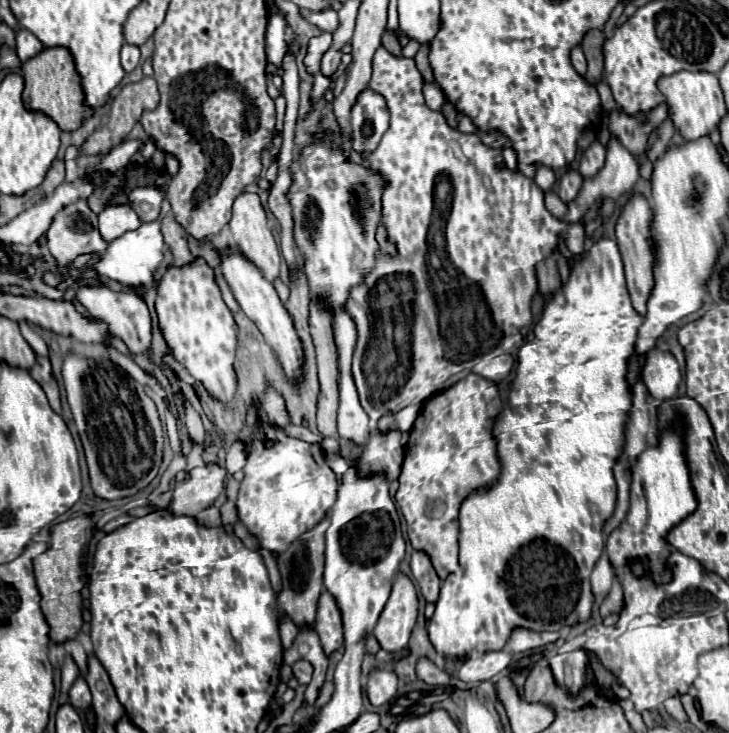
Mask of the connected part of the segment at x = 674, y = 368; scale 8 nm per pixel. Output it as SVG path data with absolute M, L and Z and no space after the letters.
M654 349L646 355L642 379L644 379L652 397L656 397L660 401L672 399L676 395L678 383L682 379L678 361L674 359L672 353Z

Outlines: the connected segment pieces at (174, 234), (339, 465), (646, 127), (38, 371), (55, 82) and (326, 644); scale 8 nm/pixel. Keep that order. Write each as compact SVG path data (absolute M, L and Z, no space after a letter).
M166 215L160 219L160 229L162 229L162 237L164 237L166 245L170 247L172 255L174 255L174 265L190 263L194 257L188 251L188 245L186 245L188 235L186 235L184 227L172 215Z
M326 453L328 465L333 470L337 477L338 484L341 484L342 475L349 468L348 462L340 455Z
M660 103L648 113L636 113L628 115L624 111L612 111L610 113L610 123L608 129L622 139L622 145L632 153L632 155L642 155L648 147L648 135L654 127L658 127L664 119L668 119L668 107Z
M38 357L38 359L36 359L36 365L30 369L30 375L32 375L32 379L38 381L38 385L44 389L50 407L52 407L56 413L62 413L62 407L60 407L60 389L58 389L56 379L52 377L49 358Z
M50 47L28 59L24 65L24 93L22 99L28 109L42 111L52 117L62 131L74 131L82 125L82 121L92 113L84 103L84 91L80 83L80 75L76 71L72 53L66 47Z
M324 589L318 599L318 611L316 611L316 631L320 637L320 643L324 651L330 655L338 647L344 645L344 633L342 633L342 617L340 609L336 605L336 599Z

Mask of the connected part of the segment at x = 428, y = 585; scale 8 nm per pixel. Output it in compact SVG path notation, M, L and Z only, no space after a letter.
M414 551L412 561L410 561L410 569L412 569L412 575L418 581L426 601L436 603L438 591L440 591L440 579L438 579L428 555L424 551Z

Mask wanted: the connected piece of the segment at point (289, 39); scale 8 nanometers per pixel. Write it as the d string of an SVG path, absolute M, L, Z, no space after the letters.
M270 15L268 29L266 29L266 55L268 61L278 67L278 73L282 75L282 57L288 51L288 47L294 43L294 33L284 21L282 15Z

